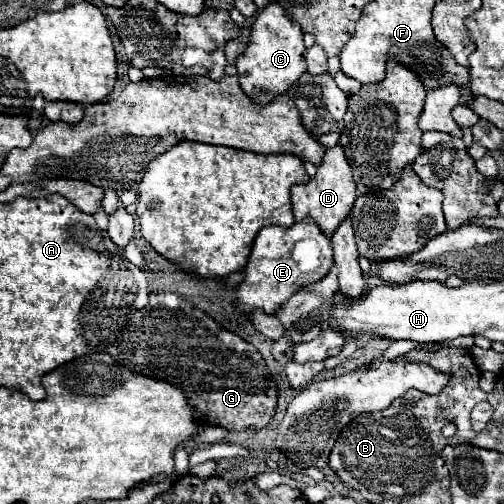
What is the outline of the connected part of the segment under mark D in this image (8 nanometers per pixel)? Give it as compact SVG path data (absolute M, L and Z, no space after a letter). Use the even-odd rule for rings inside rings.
M337 144L335 148L329 148L321 166L317 168L317 176L309 180L307 184L299 184L291 188L291 202L293 202L293 214L295 220L303 220L305 216L311 216L323 234L333 236L337 224L351 212L355 202L355 182L351 178L351 166L343 154L343 148Z

